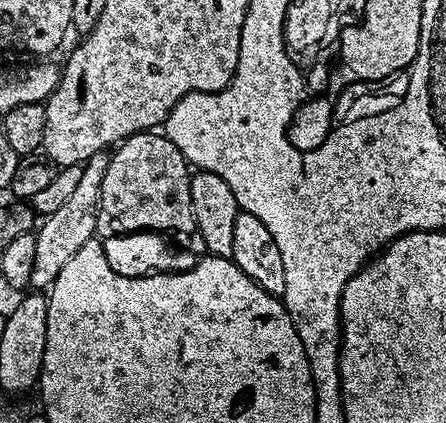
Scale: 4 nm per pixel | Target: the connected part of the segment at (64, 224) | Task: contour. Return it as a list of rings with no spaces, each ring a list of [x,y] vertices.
[[[107,151],[94,154],[82,165],[82,178],[77,188],[70,194],[69,200],[58,210],[47,213],[42,223],[35,229],[36,250],[34,257],[34,270],[30,273],[29,285],[36,290],[51,289],[52,283],[62,274],[62,266],[86,246],[96,235],[96,215],[100,209],[100,191],[102,178],[106,178],[106,166],[109,153]]]

